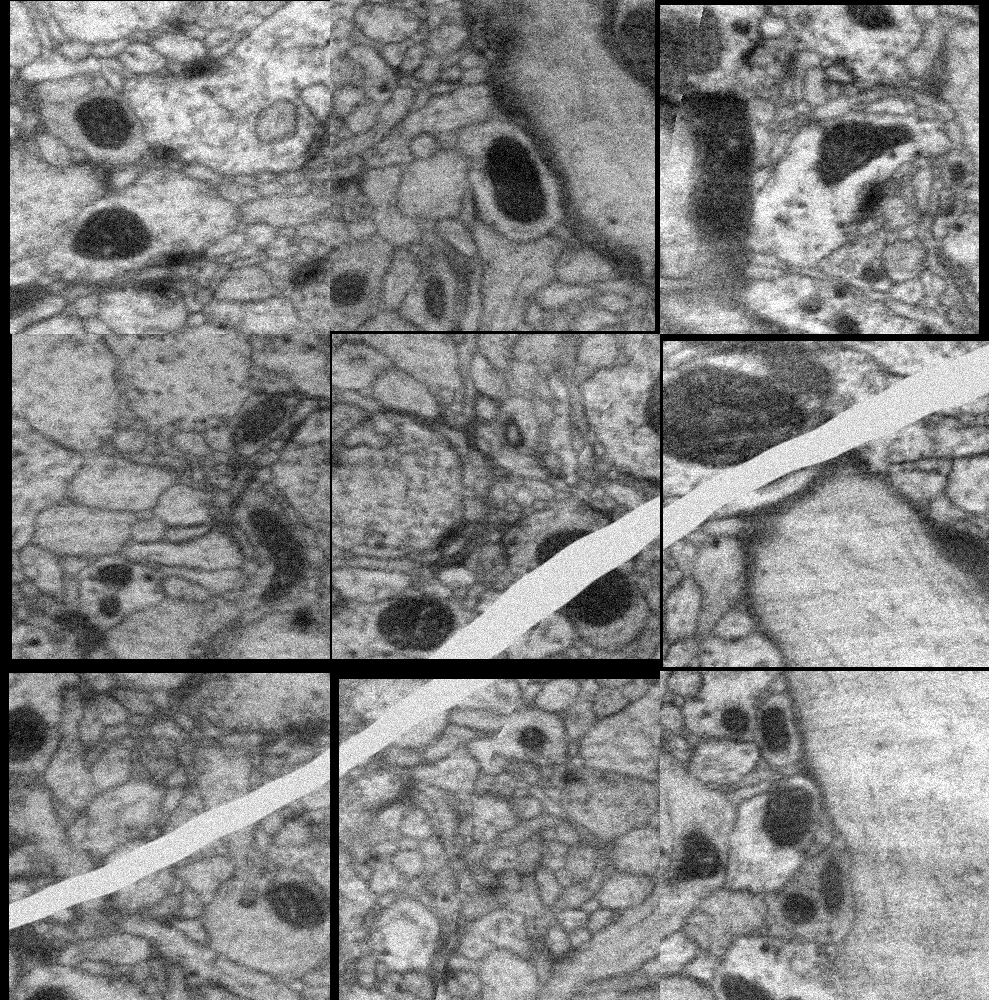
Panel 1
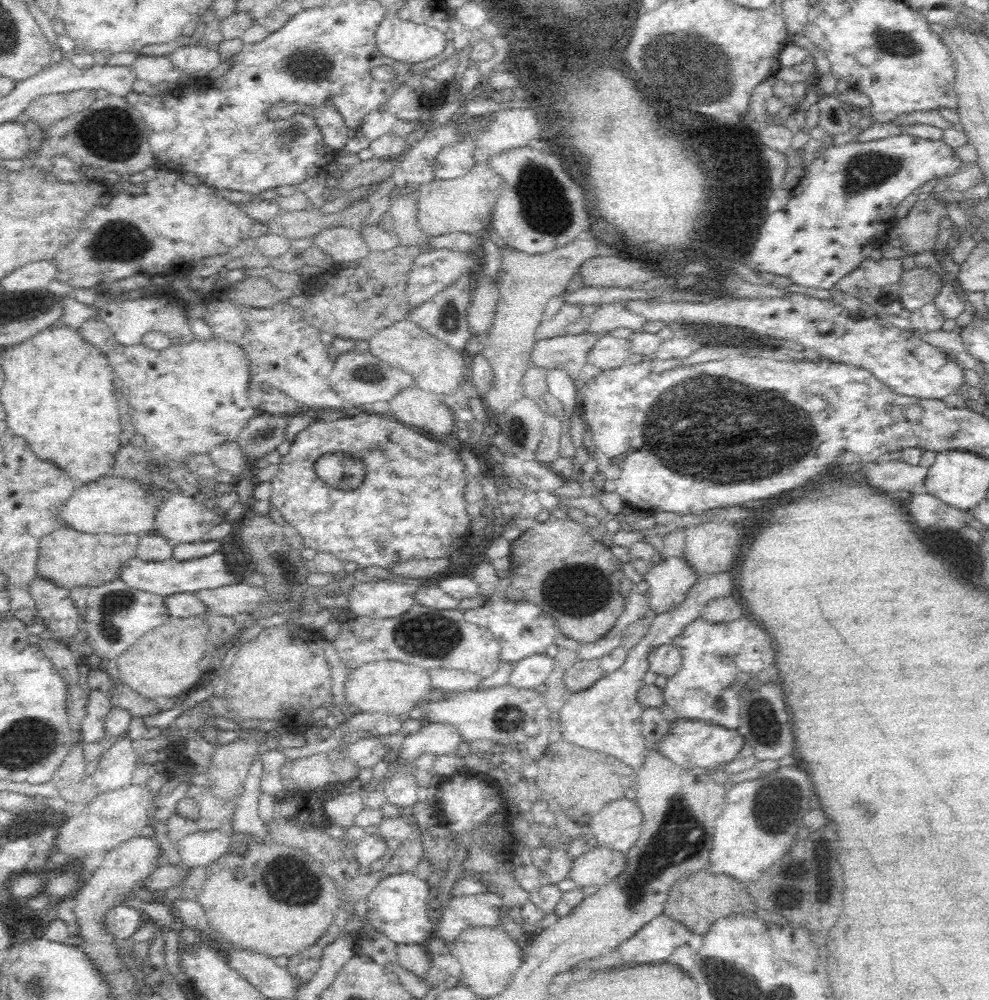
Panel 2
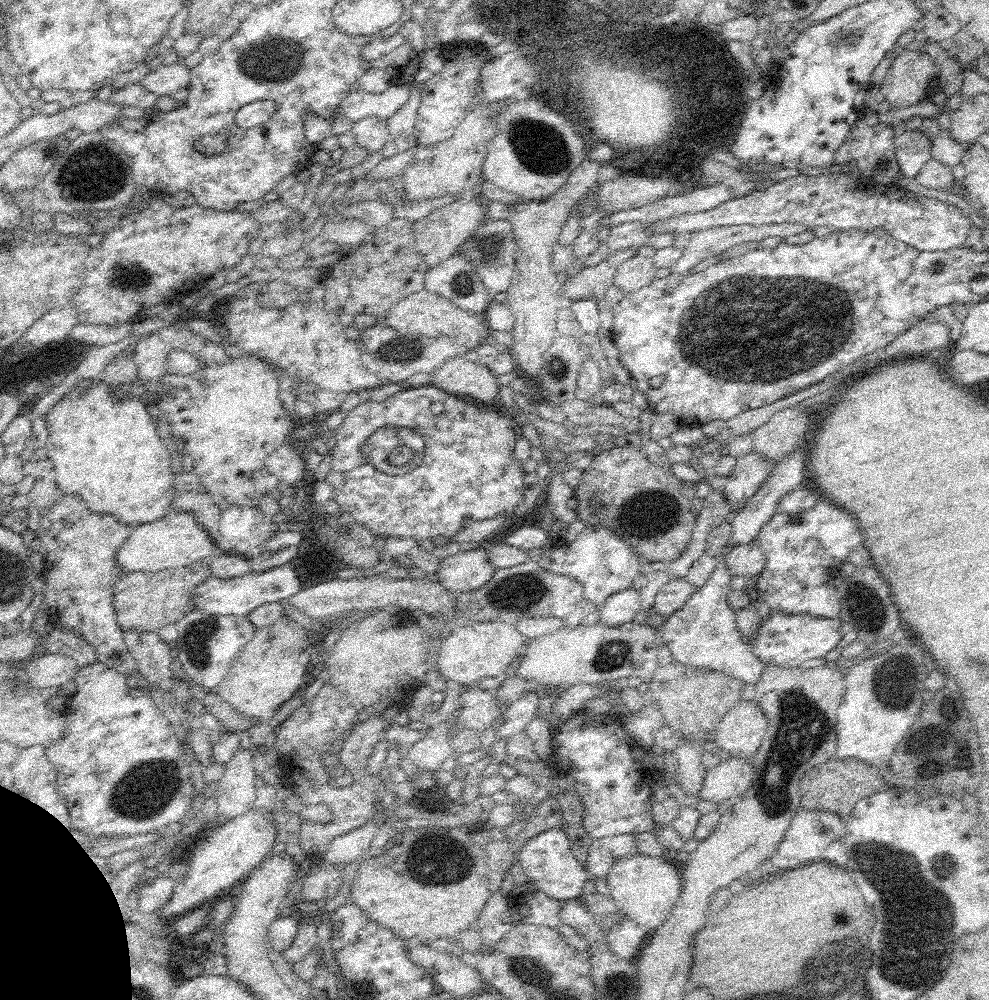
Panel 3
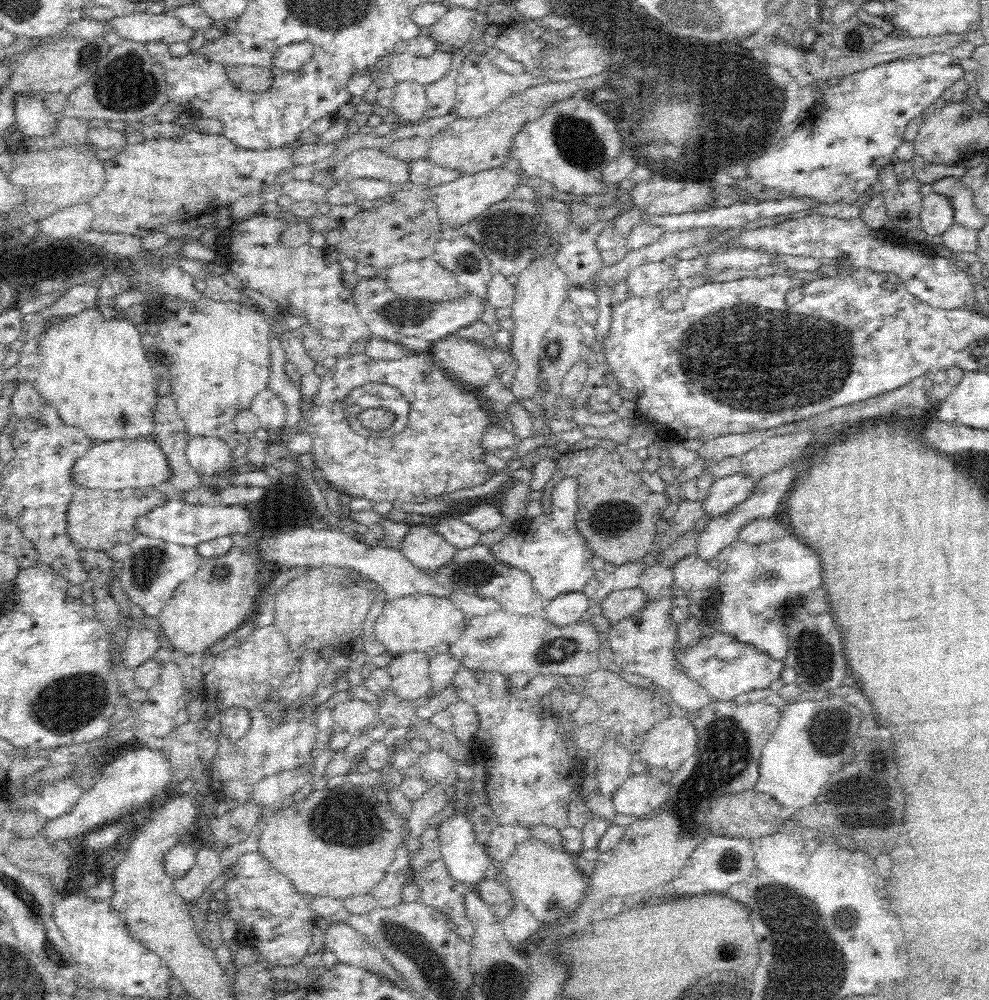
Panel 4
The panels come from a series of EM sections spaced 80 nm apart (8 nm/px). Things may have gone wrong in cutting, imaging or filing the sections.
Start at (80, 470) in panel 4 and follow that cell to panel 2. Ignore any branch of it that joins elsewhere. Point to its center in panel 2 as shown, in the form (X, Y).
(120, 506)

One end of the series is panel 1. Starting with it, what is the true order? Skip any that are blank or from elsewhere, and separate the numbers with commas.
1, 2, 3, 4

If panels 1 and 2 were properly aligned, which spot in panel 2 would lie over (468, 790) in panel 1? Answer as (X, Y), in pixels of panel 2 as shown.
(454, 754)

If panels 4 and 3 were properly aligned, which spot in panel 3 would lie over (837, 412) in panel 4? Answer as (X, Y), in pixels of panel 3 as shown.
(849, 369)

